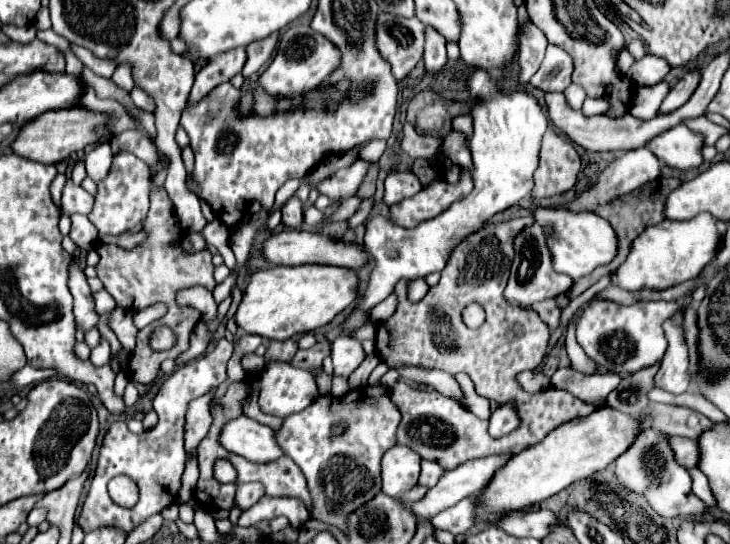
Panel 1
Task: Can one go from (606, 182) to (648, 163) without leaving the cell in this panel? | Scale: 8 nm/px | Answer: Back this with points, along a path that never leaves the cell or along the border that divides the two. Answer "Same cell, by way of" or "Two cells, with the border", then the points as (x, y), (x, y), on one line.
Same cell, by way of (626, 165)

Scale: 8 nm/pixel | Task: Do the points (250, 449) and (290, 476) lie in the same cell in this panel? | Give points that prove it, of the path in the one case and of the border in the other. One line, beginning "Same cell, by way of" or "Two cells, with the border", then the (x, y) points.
Two cells, with the border (226, 450), (229, 453), (240, 455), (249, 461), (257, 463), (273, 462), (284, 456)

